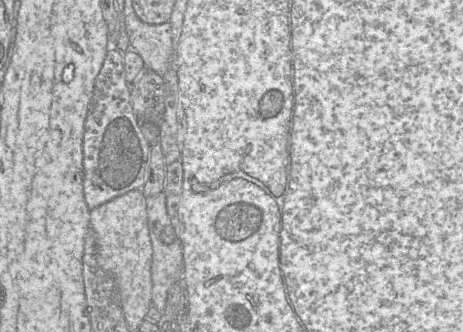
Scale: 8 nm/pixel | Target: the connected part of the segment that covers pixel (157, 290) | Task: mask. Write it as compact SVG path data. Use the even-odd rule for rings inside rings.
M154 240L151 265L151 305L164 311L170 286L183 281L183 250L181 241L171 244Z

